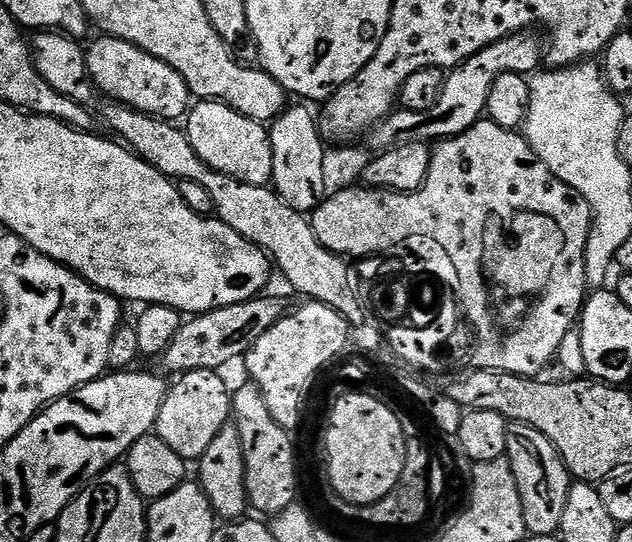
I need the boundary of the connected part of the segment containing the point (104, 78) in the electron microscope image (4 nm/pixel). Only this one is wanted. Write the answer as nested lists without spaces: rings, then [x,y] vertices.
[[[108,34],[100,37],[93,45],[88,45],[89,79],[93,87],[110,101],[126,104],[148,116],[159,116],[170,122],[177,122],[188,113],[191,107],[191,93],[187,83],[167,62],[147,54],[139,46],[118,36]]]

